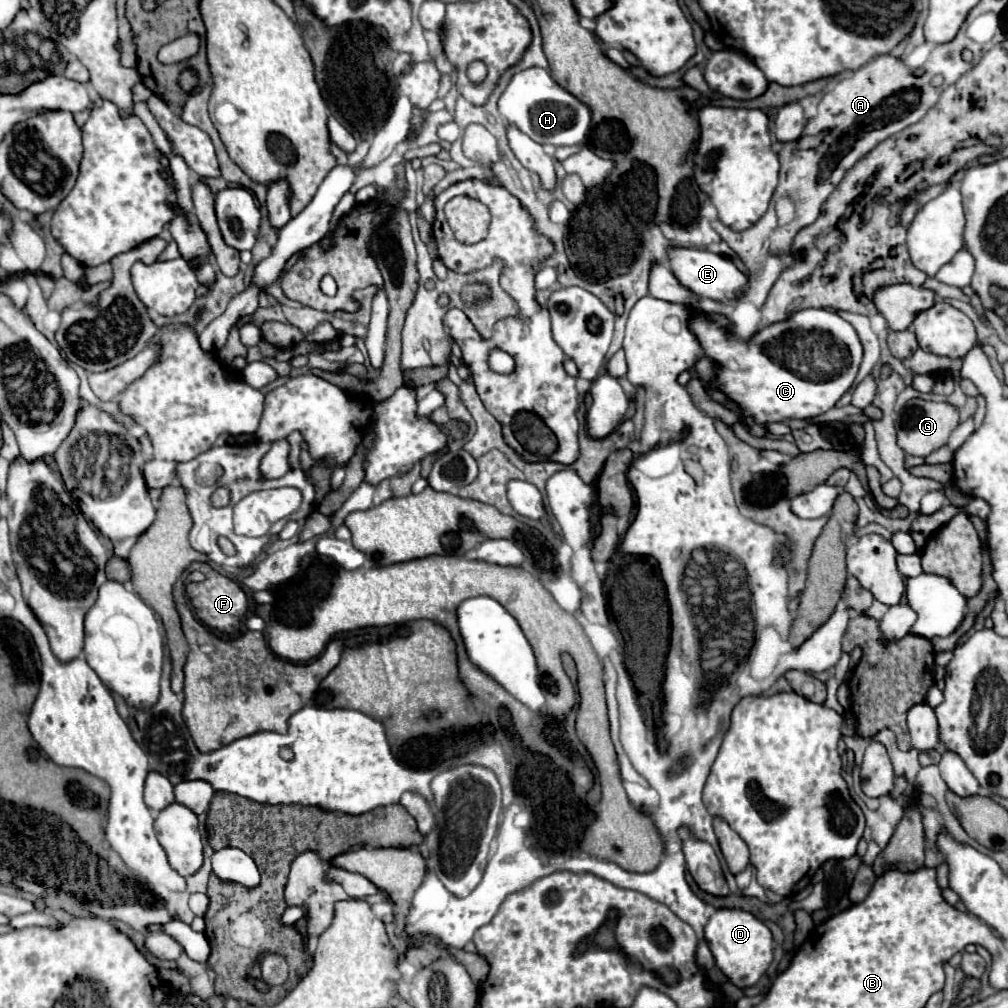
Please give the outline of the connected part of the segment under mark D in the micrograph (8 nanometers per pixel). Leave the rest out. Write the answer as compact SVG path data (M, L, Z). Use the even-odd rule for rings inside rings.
M717 910L707 926L705 926L705 940L711 948L711 954L719 966L719 970L737 986L737 988L751 988L755 986L761 976L767 972L773 960L773 936L771 930L757 920L751 912L745 910Z

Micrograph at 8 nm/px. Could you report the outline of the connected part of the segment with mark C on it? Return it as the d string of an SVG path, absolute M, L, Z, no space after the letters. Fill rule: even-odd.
M659 262L651 268L649 294L689 310L691 332L699 340L705 356L717 364L709 386L721 390L737 404L741 424L753 436L767 436L767 424L771 422L785 422L791 418L807 420L825 414L851 388L857 376L863 346L855 328L833 310L799 310L787 320L759 330L749 340L741 340L723 314L707 312L699 306L699 298L679 284L667 262ZM729 360L739 364L737 370L729 368Z

